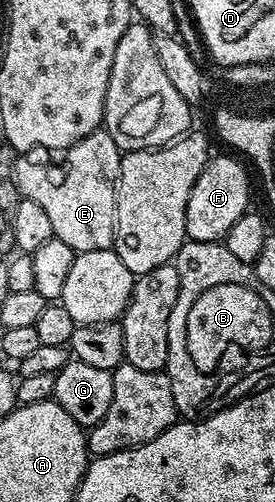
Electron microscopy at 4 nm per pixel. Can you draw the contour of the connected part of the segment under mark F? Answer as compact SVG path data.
M212 155L207 161L205 170L197 178L193 190L189 194L189 202L185 210L185 230L187 231L187 240L196 240L197 242L209 242L210 244L222 241L227 232L234 223L243 215L249 212L249 203L251 200L251 184L247 181L247 172L231 156Z

